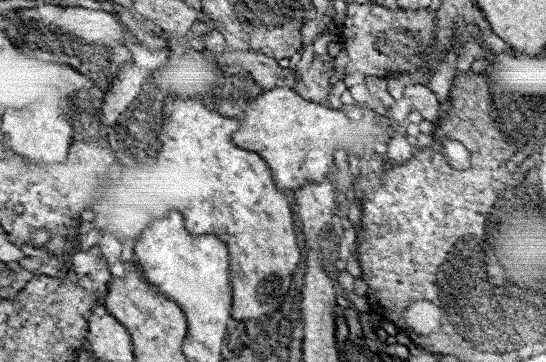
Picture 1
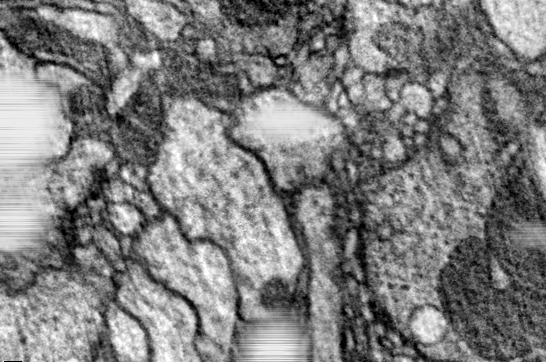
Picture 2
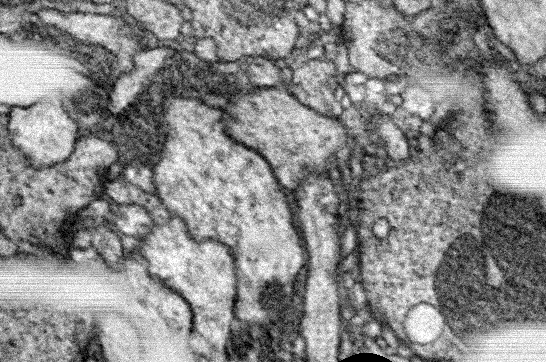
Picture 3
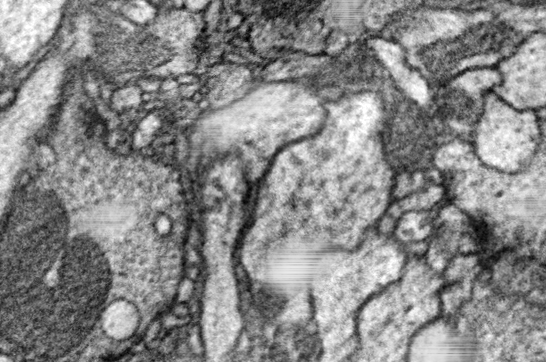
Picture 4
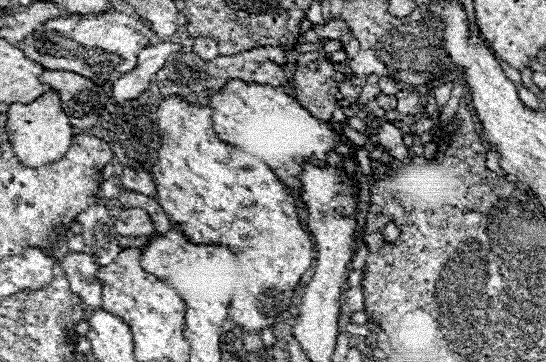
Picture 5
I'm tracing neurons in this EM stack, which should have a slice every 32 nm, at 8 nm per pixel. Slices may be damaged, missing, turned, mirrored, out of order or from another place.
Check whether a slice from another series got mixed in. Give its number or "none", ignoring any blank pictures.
none

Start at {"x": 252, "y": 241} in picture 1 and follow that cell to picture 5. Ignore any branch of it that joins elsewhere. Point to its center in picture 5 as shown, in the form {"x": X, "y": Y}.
{"x": 222, "y": 194}

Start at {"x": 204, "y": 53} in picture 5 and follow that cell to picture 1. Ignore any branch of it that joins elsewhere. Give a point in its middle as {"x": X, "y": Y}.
{"x": 215, "y": 41}

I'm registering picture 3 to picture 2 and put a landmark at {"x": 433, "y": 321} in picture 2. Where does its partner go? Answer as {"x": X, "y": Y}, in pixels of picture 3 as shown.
{"x": 429, "y": 319}

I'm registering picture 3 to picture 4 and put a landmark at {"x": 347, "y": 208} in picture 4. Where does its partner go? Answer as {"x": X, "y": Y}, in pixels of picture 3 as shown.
{"x": 199, "y": 202}

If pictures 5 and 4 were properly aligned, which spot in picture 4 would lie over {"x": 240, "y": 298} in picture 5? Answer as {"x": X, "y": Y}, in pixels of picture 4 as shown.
{"x": 302, "y": 302}

